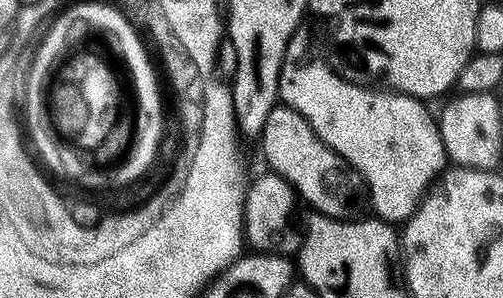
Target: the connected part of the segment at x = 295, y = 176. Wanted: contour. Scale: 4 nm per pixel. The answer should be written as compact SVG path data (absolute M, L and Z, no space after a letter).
M282 104L273 107L269 112L269 120L265 120L263 125L261 141L263 141L263 158L267 161L266 169L285 179L295 189L296 195L302 201L304 198L312 206L310 208L312 211L324 214L326 218L344 220L354 219L364 213L365 183L363 177L340 154L333 152L333 148L329 148L329 144L325 144L321 140L321 136L317 136L317 132L313 132L313 128L296 110Z

